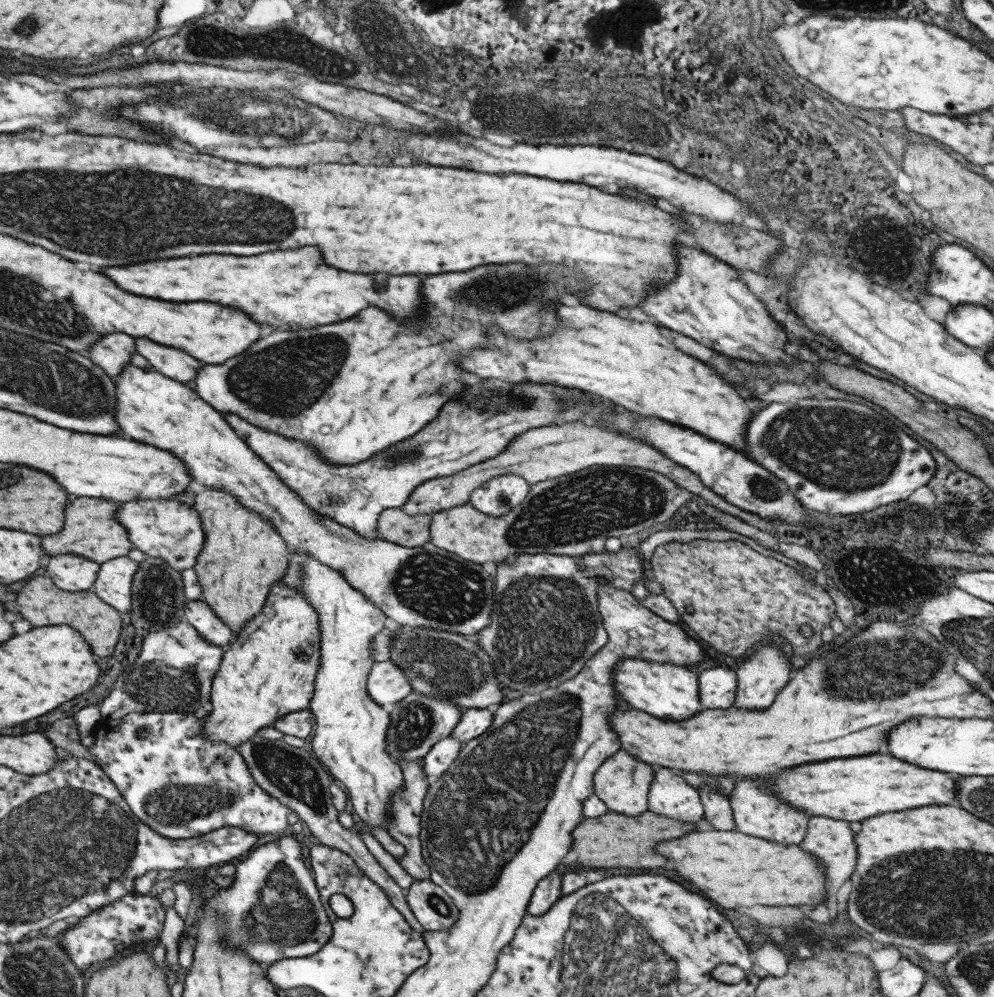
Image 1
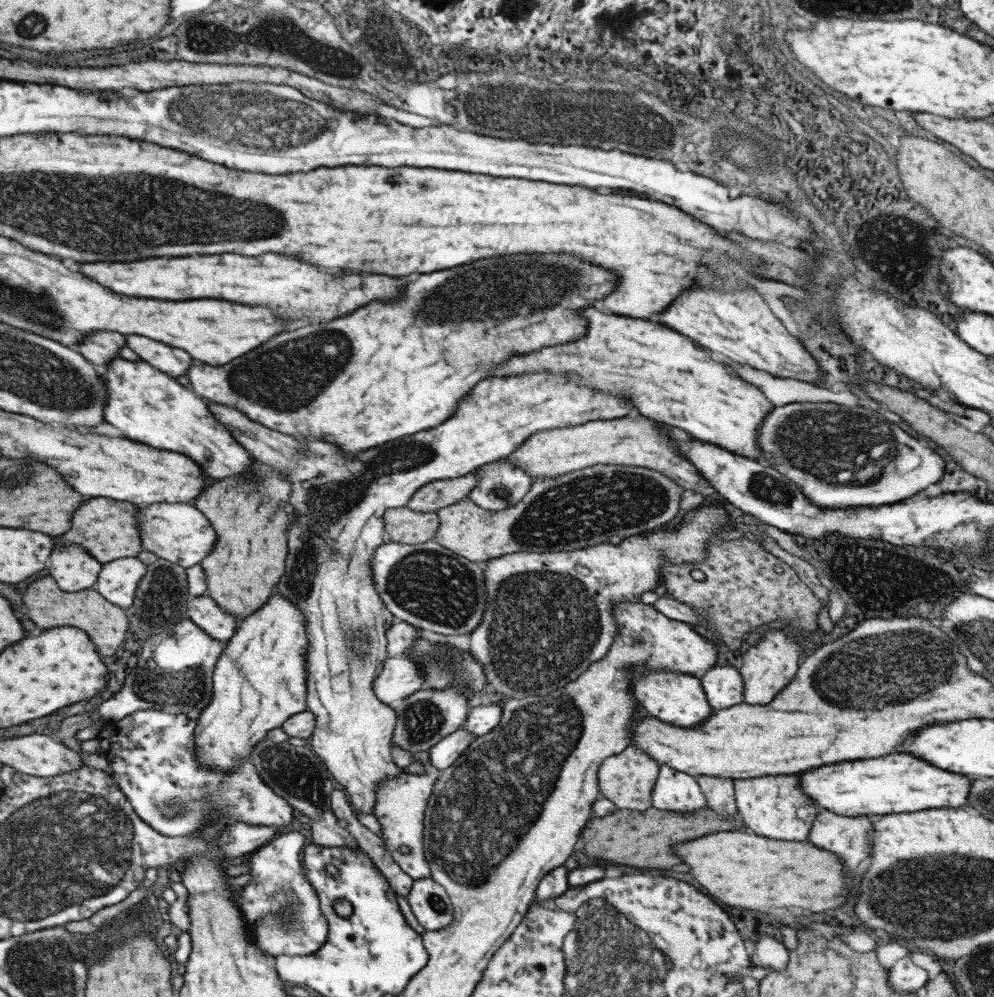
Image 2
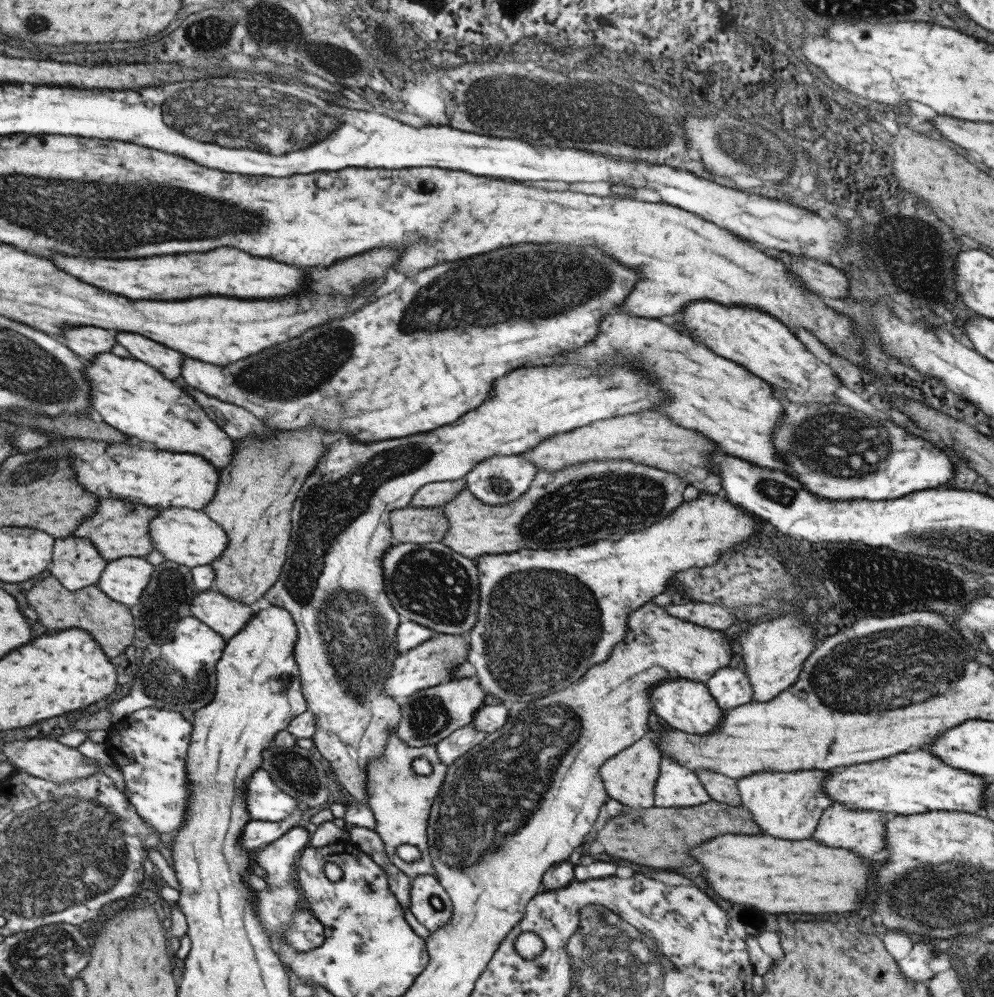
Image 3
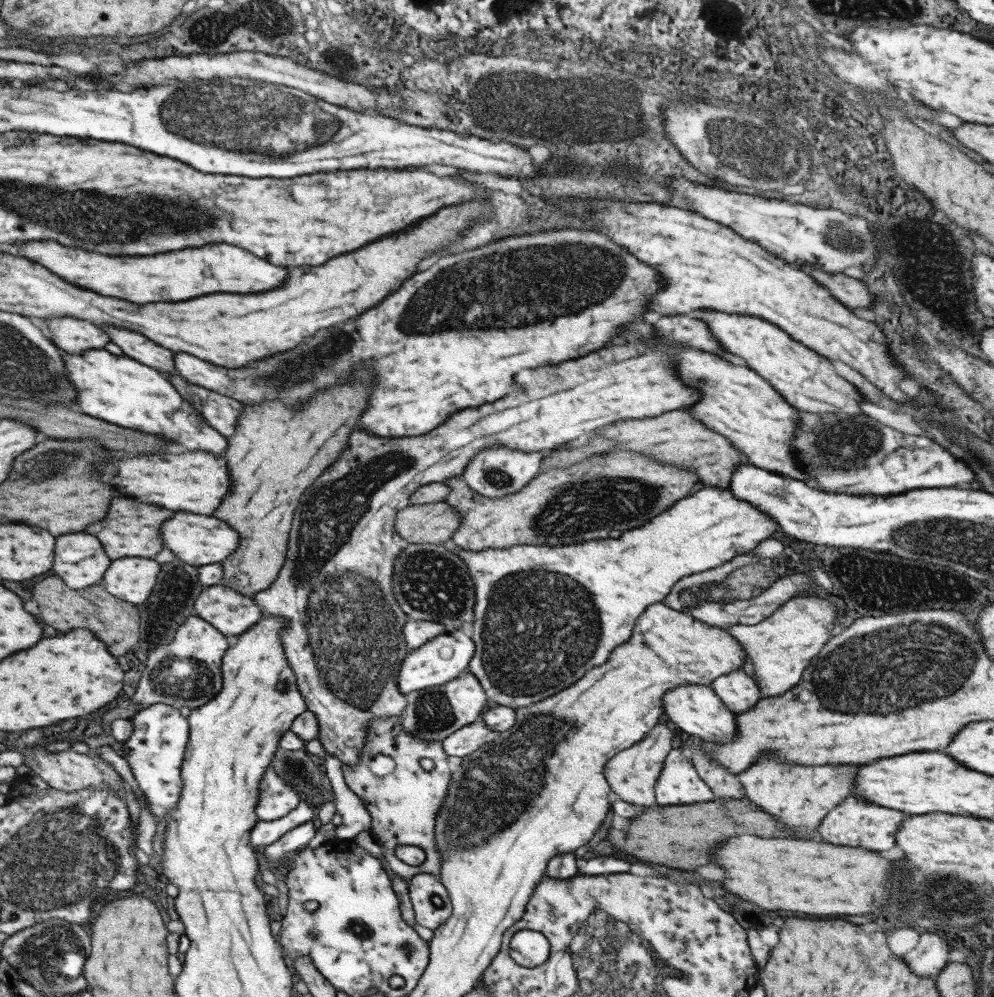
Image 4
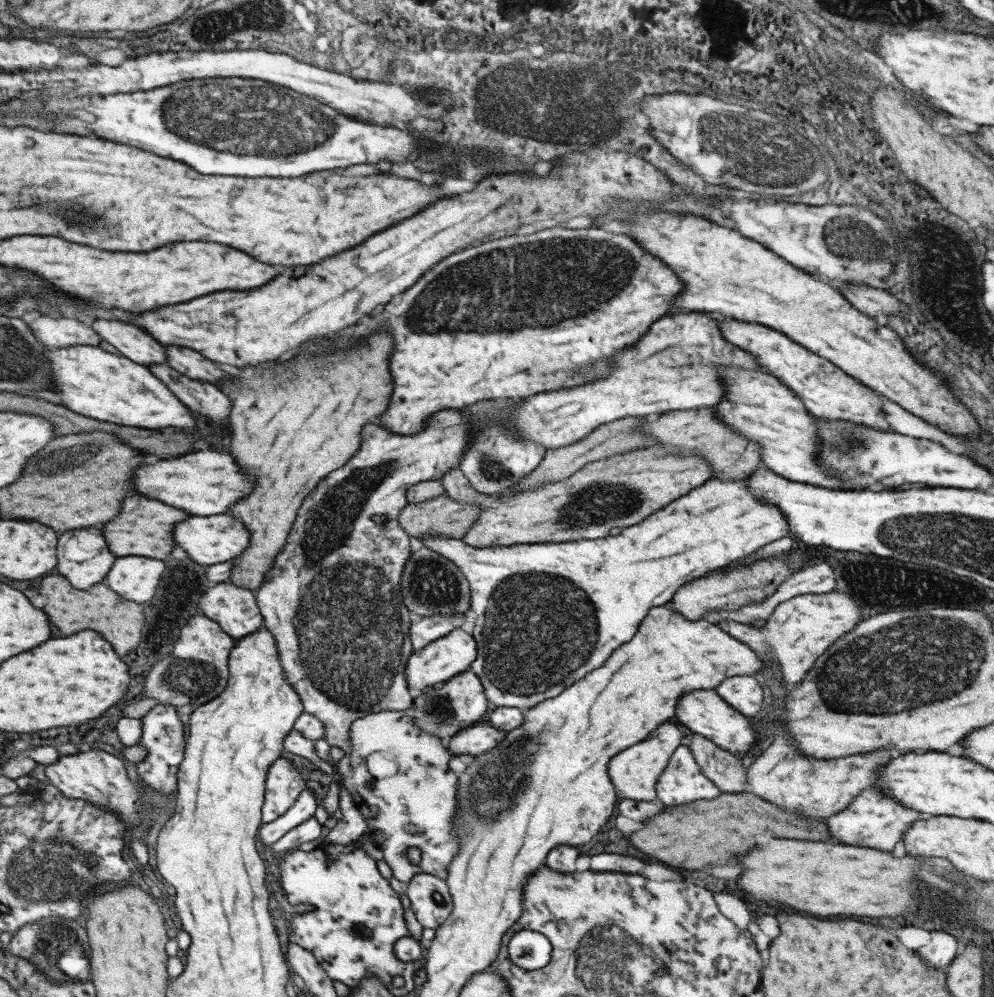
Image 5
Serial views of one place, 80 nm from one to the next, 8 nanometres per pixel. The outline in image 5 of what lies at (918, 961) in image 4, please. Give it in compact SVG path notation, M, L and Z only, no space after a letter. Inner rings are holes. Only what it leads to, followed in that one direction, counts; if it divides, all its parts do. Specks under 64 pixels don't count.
M931 932L929 944L920 946L915 952L931 968L947 968L955 957L957 942L945 932Z

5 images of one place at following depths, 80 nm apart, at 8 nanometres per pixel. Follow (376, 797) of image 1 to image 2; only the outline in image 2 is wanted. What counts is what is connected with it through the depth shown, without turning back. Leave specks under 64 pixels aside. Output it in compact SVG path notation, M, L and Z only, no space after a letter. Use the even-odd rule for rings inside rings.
M523 373L507 378L487 376L464 396L455 412L441 424L347 456L335 443L290 437L250 421L236 408L209 401L206 401L206 405L215 420L231 433L253 459L272 466L290 484L288 509L295 513L295 522L288 526L285 568L274 585L274 592L290 600L306 620L306 708L314 716L309 744L353 808L372 814L378 784L397 778L400 772L390 757L396 714L392 706L381 702L373 694L372 687L387 657L385 633L396 620L384 607L369 570L371 557L386 540L383 513L388 509L405 507L411 496L424 484L454 479L484 464L506 458L536 432L621 418L634 406L623 397L584 387L565 375Z

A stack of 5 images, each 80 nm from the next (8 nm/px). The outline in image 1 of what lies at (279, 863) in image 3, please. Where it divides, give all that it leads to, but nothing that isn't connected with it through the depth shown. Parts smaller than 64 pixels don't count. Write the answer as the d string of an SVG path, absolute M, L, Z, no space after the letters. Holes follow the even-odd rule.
M293 835L280 837L274 841L269 841L263 845L260 845L252 852L249 852L249 855L243 860L239 861L235 865L235 875L231 877L234 881L228 887L223 887L223 889L218 890L217 895L203 900L202 906L197 912L197 917L199 913L203 911L211 911L214 915L222 918L220 922L220 941L229 948L238 948L241 952L248 954L251 957L251 960L254 960L256 963L261 963L262 965L270 965L276 960L286 959L286 958L301 958L304 956L311 956L317 952L320 947L322 947L329 939L332 933L332 928L329 922L329 919L326 917L322 902L318 895L317 887L314 885L314 880L312 873L305 867L302 861L301 849L299 842L295 839Z

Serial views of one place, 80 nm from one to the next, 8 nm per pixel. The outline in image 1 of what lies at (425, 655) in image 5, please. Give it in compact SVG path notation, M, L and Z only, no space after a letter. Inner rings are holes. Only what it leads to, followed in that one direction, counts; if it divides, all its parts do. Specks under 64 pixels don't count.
M384 660L370 668L366 680L366 691L382 707L389 707L403 700L412 691L405 673L392 660Z

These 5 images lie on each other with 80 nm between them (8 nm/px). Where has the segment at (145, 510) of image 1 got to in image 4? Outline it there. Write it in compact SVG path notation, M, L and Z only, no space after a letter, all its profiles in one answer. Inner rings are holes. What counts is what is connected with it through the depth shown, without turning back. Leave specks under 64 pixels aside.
M176 511L163 521L159 527L159 537L163 547L169 549L175 558L197 568L226 560L239 546L240 541L240 538L233 532L233 528L229 528L221 520L211 515L202 516L184 511Z

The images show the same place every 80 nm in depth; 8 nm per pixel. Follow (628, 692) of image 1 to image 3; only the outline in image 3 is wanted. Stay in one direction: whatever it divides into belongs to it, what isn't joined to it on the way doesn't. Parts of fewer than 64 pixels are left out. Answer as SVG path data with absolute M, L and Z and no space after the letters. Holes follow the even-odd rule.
M668 678L650 690L652 711L673 729L687 734L707 734L722 721L722 710L716 705L704 683L683 678Z

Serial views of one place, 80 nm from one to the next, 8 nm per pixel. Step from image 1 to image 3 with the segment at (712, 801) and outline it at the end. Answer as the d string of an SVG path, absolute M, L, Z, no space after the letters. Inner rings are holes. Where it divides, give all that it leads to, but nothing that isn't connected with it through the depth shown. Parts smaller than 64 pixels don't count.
M697 770L696 775L711 800L727 803L732 807L740 806L741 799L736 787L736 779L711 770Z

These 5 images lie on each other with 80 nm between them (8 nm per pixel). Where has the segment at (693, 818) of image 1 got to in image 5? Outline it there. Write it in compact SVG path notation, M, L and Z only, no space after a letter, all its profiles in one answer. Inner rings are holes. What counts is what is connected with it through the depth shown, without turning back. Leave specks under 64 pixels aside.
M679 745L674 749L663 772L655 781L656 798L665 806L675 807L695 800L711 800L720 790L695 764L688 747Z

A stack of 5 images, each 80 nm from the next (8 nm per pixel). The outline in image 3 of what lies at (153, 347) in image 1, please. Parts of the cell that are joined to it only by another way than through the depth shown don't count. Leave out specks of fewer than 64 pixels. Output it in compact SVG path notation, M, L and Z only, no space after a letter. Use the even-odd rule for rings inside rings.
M114 332L114 339L129 352L131 358L156 368L169 380L173 381L180 375L181 361L185 357L180 352L132 332Z

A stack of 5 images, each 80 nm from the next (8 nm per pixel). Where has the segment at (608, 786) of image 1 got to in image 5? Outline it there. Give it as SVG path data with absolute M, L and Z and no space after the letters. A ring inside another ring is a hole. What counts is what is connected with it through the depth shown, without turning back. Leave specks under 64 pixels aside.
M663 722L655 730L650 731L643 740L624 748L609 759L606 773L610 776L618 798L638 801L650 801L656 798L655 781L663 772L671 754L683 738L683 730L675 727L675 722Z

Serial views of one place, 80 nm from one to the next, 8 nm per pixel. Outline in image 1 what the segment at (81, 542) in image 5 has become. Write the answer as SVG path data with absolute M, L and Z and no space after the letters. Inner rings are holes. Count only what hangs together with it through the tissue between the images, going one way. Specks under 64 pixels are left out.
M77 554L51 556L51 560L47 560L45 574L51 576L51 580L59 584L59 588L67 592L77 592L77 590L91 588L99 566L87 560L87 557L77 556Z

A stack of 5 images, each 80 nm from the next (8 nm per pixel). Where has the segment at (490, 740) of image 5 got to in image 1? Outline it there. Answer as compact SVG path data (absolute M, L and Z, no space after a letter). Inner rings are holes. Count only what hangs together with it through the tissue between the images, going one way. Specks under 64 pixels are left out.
M445 737L436 742L422 757L423 774L430 781L441 776L451 766L463 744L453 737Z

